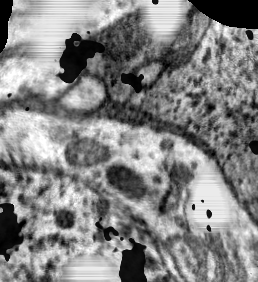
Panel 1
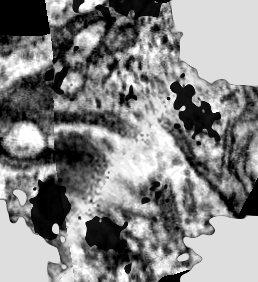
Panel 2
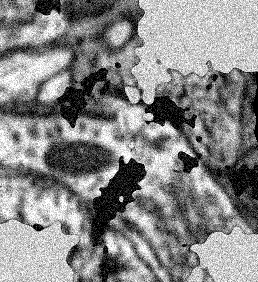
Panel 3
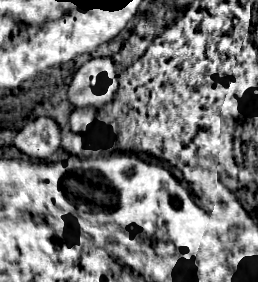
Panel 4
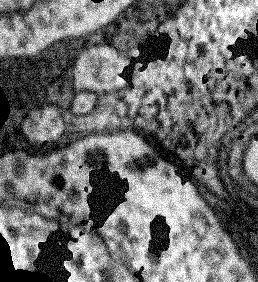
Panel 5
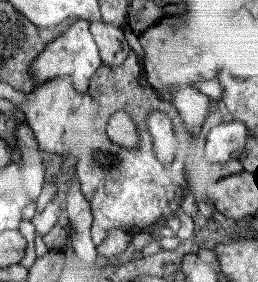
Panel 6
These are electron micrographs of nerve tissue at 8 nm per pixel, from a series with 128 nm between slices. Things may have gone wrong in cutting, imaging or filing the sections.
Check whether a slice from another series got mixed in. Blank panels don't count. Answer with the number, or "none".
6

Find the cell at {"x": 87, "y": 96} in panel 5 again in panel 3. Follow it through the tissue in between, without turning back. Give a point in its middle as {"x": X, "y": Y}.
{"x": 120, "y": 32}

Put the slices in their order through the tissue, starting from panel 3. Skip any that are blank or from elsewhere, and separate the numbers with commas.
3, 1, 2, 4, 5

